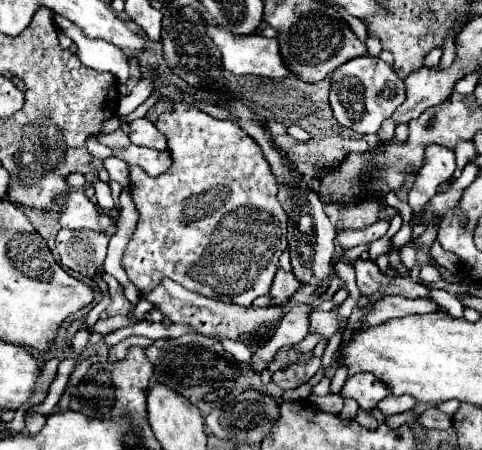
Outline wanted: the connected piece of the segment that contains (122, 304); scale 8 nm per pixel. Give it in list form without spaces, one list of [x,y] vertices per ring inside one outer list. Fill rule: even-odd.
[[[103,273],[101,277],[103,277],[103,281],[107,283],[107,287],[109,287],[109,295],[111,295],[111,305],[109,305],[107,313],[109,313],[109,315],[117,315],[117,313],[121,313],[121,309],[125,309],[125,315],[127,315],[127,313],[133,309],[133,305],[125,299],[119,281],[117,281],[115,277],[111,277],[109,273]]]

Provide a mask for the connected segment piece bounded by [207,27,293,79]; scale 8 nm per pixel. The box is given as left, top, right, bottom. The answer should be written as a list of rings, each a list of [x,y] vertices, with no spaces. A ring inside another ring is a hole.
[[[207,27],[207,33],[223,55],[223,67],[235,75],[259,75],[269,79],[281,79],[293,75],[283,63],[277,39],[267,39],[261,33],[255,33],[251,37],[239,37],[239,35],[231,35],[229,31],[223,31],[221,27]]]

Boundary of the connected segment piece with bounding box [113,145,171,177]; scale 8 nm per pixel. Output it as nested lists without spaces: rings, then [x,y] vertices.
[[[129,145],[127,149],[113,149],[113,155],[125,161],[127,165],[139,165],[151,177],[159,177],[171,167],[169,151],[155,151],[147,147]]]

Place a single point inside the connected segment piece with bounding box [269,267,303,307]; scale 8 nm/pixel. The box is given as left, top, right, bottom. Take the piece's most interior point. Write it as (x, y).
(284, 285)

